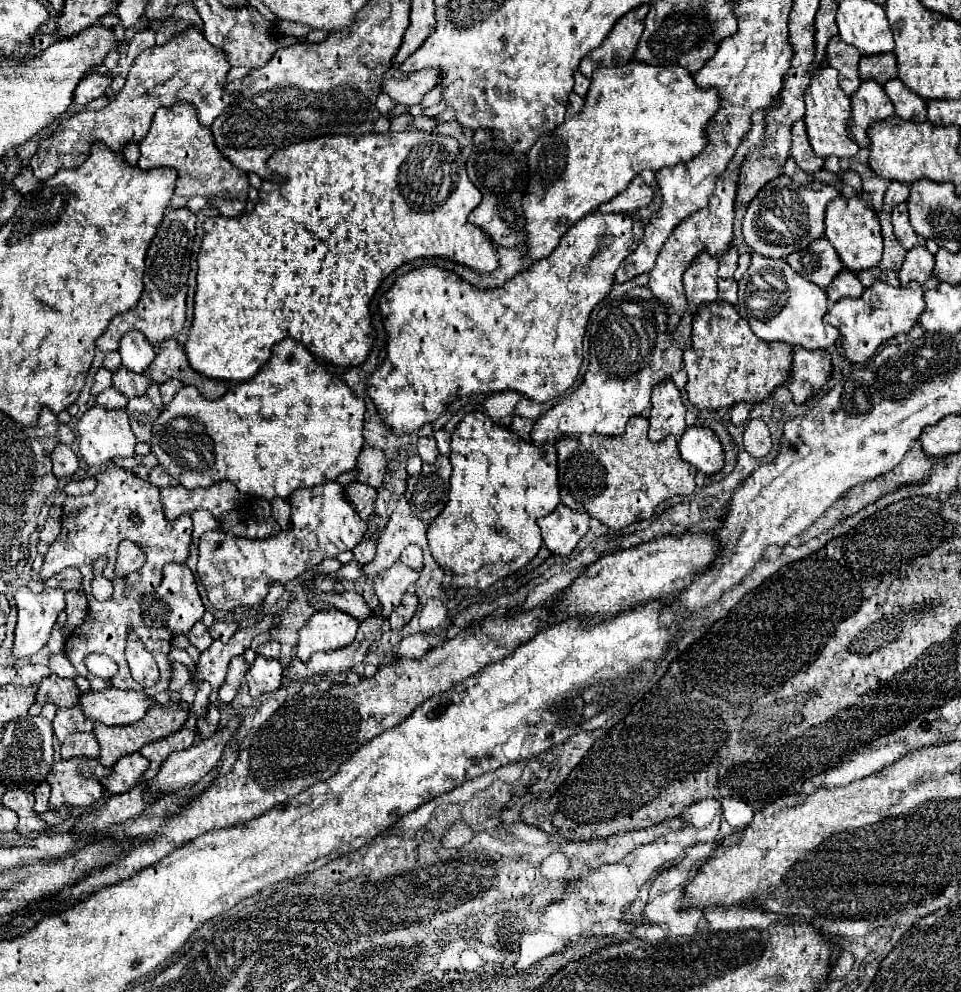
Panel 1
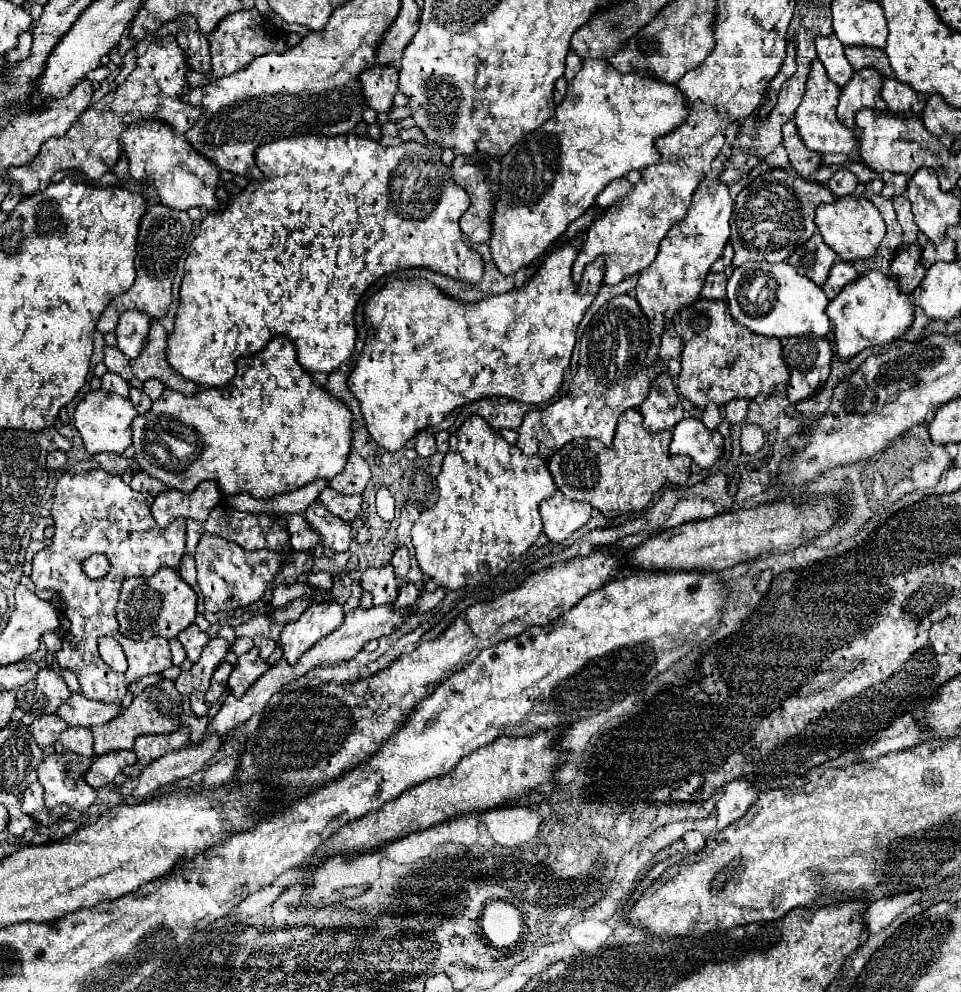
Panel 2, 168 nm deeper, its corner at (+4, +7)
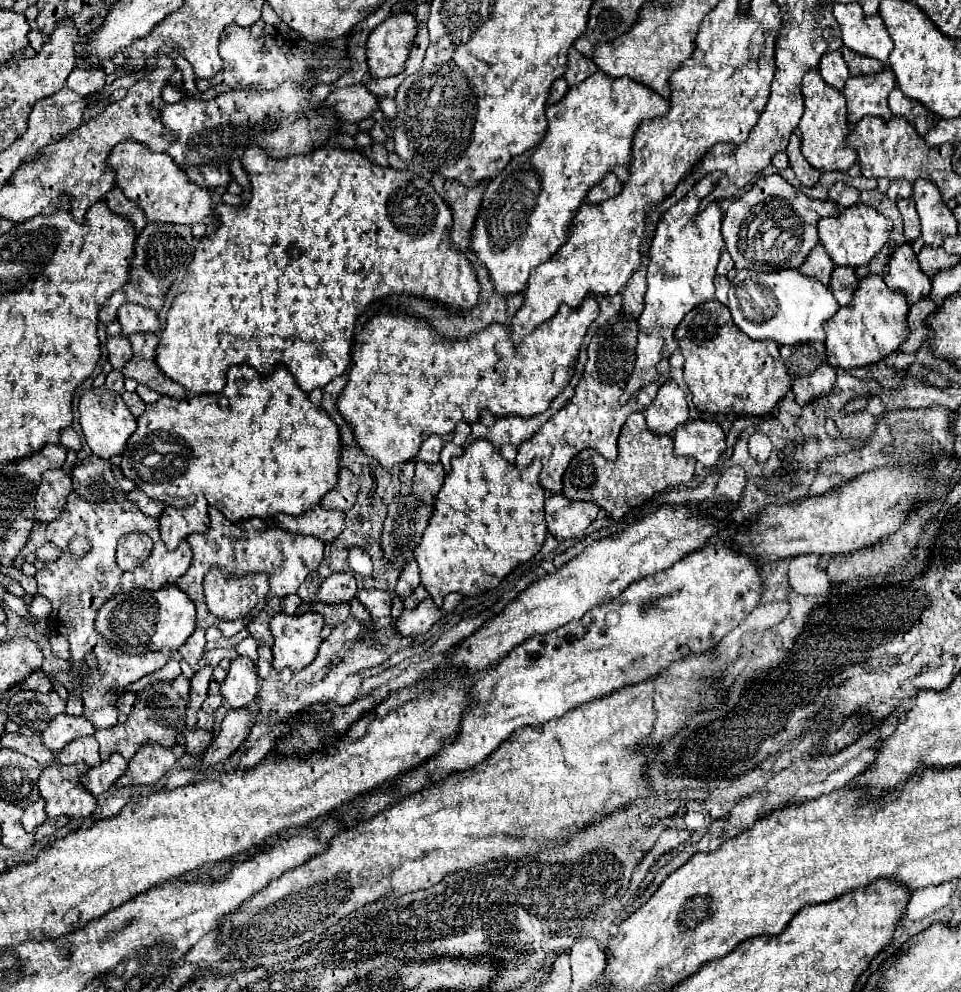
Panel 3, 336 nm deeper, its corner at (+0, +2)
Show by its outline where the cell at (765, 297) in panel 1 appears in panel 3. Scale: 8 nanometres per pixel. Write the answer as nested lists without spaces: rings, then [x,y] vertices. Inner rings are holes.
[[[740,270],[732,280],[728,292],[728,308],[732,314],[734,324],[754,340],[776,340],[780,344],[798,344],[798,342],[816,342],[824,340],[824,322],[836,314],[840,308],[834,300],[828,286],[820,284],[814,278],[802,276],[798,270],[780,270],[780,272],[750,272]]]

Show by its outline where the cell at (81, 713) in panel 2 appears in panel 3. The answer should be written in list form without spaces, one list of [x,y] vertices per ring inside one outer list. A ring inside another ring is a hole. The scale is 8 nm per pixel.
[[[60,714],[42,732],[42,744],[50,750],[60,752],[68,742],[72,742],[80,736],[92,736],[94,732],[96,732],[94,724],[90,720],[86,720],[84,716]]]

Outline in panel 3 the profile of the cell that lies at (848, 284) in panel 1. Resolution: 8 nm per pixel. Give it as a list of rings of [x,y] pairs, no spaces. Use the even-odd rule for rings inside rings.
[[[846,266],[834,268],[830,288],[832,288],[832,294],[840,306],[846,306],[852,300],[856,286],[858,286],[858,278],[856,278],[854,268],[846,268]]]

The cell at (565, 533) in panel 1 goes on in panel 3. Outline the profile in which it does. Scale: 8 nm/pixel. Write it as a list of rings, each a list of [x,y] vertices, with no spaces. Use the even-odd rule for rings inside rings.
[[[550,494],[544,504],[548,532],[556,540],[568,540],[584,532],[596,518],[598,506],[592,502],[572,502],[562,494]]]

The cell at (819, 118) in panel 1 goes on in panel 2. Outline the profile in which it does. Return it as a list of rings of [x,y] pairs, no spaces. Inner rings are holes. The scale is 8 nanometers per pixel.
[[[814,59],[808,81],[806,81],[806,91],[804,91],[802,103],[798,105],[796,115],[794,115],[798,135],[802,137],[804,145],[810,151],[816,151],[816,153],[822,153],[822,155],[826,155],[826,153],[850,153],[858,145],[854,131],[844,127],[836,117],[838,95],[840,95],[840,87],[828,79],[822,63],[818,59]]]

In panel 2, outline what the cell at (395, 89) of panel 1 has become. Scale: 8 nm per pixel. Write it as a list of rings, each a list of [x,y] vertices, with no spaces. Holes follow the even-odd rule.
[[[372,65],[358,75],[362,93],[370,109],[386,113],[398,91],[398,71],[392,65]]]

